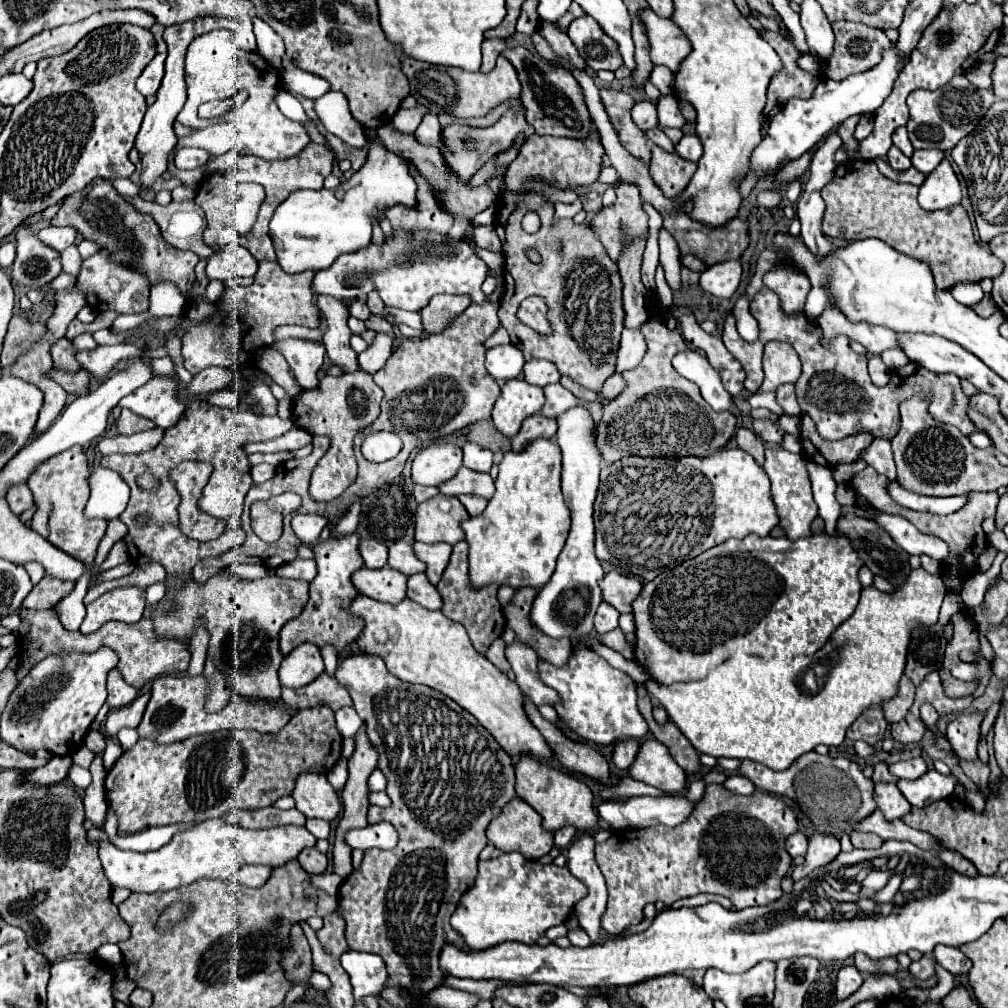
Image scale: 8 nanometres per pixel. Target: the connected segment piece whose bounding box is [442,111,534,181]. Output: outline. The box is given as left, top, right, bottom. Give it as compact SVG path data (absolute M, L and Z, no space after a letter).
M508 111L498 123L494 123L492 127L486 127L486 129L474 129L474 127L466 127L466 125L462 125L462 123L454 123L454 125L450 125L450 127L446 127L446 129L442 131L442 137L444 137L444 143L446 143L446 149L442 149L442 153L444 153L446 161L448 161L448 165L450 165L456 173L460 173L460 177L462 177L464 181L468 181L468 179L472 177L472 173L474 173L484 161L488 161L492 155L496 155L496 153L500 153L500 151L506 151L506 149L512 145L512 141L516 139L518 133L522 133L524 137L528 137L528 135L534 133L534 129L526 123L524 113L520 113L520 111L516 111L516 113L514 113L514 111Z

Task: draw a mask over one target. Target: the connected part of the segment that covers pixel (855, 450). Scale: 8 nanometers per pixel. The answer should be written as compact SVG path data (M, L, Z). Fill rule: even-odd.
M808 415L802 417L802 453L820 465L836 467L838 463L852 463L858 459L858 453L872 443L870 433L856 433L840 441L826 441L816 433L816 427Z

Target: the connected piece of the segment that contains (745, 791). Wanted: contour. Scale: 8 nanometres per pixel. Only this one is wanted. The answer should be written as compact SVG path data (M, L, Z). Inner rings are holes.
M738 773L730 775L730 777L724 781L724 787L726 787L728 791L736 793L736 795L752 795L752 793L756 791L756 787L752 785L752 781L750 781L748 777L744 777L744 775L738 775Z

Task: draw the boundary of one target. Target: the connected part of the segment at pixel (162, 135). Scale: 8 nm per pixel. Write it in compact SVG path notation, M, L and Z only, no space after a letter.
M198 17L194 21L170 25L164 31L164 41L168 43L168 57L166 57L166 75L162 79L160 91L156 95L156 103L148 107L148 113L142 121L140 133L136 137L134 147L140 151L140 163L142 163L142 185L148 187L154 179L158 179L166 167L168 167L168 155L176 147L176 135L174 135L174 121L180 113L184 101L186 101L186 83L184 83L184 55L190 45L190 41L202 33L208 33L212 29L220 29L226 25L222 19L216 17Z

